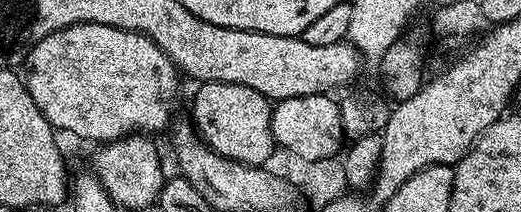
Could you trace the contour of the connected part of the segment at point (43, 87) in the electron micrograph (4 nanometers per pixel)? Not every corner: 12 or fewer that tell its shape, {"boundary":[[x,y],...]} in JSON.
{"boundary":[[81,22],[24,63],[55,131],[171,125],[180,71],[147,34]]}

